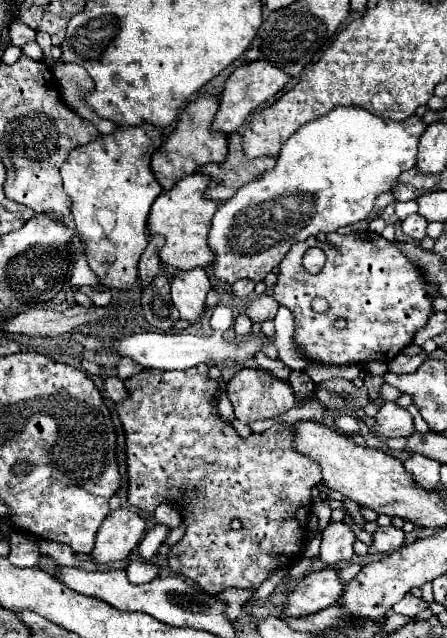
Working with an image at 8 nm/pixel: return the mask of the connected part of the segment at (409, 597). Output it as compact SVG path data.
M406 593L406 595L404 595L392 609L394 609L394 613L412 617L412 615L418 615L418 613L422 613L424 609L428 609L428 603L426 603L424 599L414 597L412 593Z

